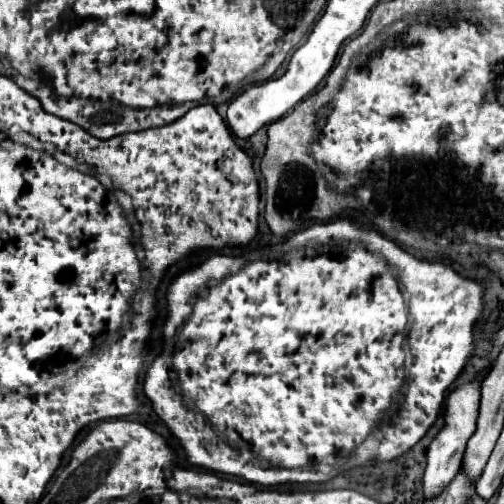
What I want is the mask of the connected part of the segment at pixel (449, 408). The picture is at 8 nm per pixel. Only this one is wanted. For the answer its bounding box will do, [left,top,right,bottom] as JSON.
[423,381,481,499]

